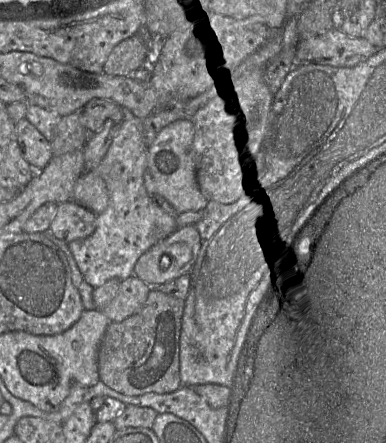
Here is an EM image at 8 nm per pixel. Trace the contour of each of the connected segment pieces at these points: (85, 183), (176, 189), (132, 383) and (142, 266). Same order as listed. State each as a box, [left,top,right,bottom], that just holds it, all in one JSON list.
[[73,171,110,214],[147,118,208,213],[98,289,185,396],[132,226,201,288]]

